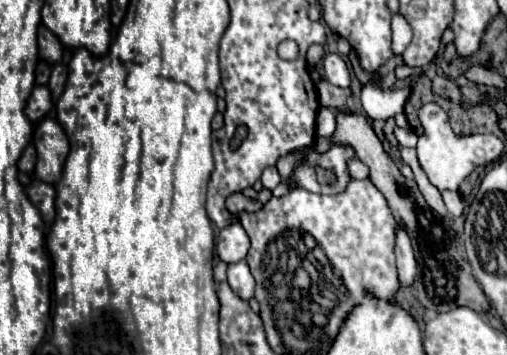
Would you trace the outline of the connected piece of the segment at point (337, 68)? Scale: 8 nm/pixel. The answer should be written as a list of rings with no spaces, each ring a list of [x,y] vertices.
[[[326,54],[322,60],[324,66],[324,76],[328,82],[350,82],[348,66],[340,58],[340,54]]]

